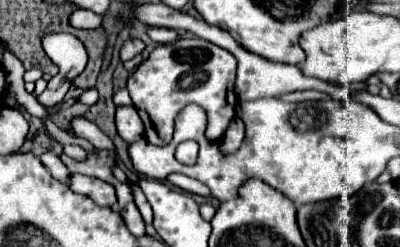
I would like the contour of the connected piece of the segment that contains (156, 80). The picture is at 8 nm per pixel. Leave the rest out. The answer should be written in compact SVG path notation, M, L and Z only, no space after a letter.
M195 36L195 38L179 38L179 40L171 42L171 44L161 44L161 46L157 46L157 48L149 54L149 58L147 58L139 68L135 68L135 70L129 74L125 86L127 86L127 90L129 90L129 96L131 96L133 104L135 104L135 108L149 114L149 118L151 118L157 134L159 134L165 142L171 140L175 116L179 114L179 110L181 110L185 104L191 104L191 102L203 106L205 112L207 112L209 124L207 124L205 136L207 136L209 140L219 140L219 138L225 134L229 122L235 118L235 106L237 106L237 96L235 96L235 56L233 56L233 54L227 56L227 54L229 54L229 52L225 52L225 56L223 56L223 48L211 44L211 42L203 40L203 38L197 38L197 36Z

